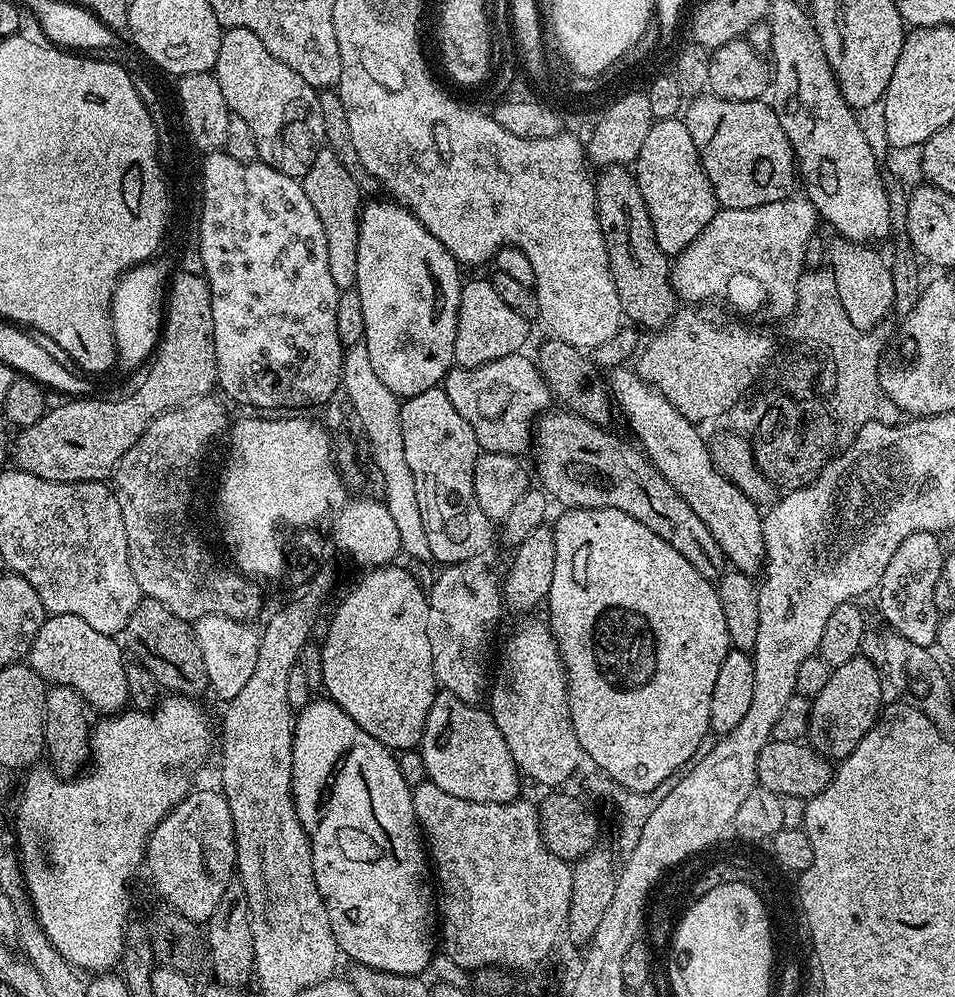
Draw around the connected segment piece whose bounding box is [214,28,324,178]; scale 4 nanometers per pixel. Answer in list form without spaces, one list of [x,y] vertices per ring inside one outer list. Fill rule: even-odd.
[[[229,28],[221,35],[214,75],[231,115],[249,124],[258,142],[258,157],[287,176],[303,178],[324,144],[322,110],[317,89],[278,62],[258,38],[245,28]]]

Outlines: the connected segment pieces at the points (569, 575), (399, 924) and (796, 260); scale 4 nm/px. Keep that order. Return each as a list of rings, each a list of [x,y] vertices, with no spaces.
[[[570,508],[561,513],[556,524],[551,525],[554,534],[554,582],[550,582],[546,609],[568,681],[568,705],[574,722],[574,734],[578,734],[581,753],[587,759],[589,756],[596,763],[595,767],[615,784],[635,792],[649,792],[658,786],[658,782],[666,782],[666,778],[676,776],[692,760],[694,750],[698,750],[698,742],[702,742],[710,730],[710,698],[714,695],[714,681],[730,651],[722,602],[716,593],[716,584],[698,574],[698,570],[694,570],[694,566],[690,566],[690,562],[686,562],[686,558],[678,554],[670,542],[654,534],[654,530],[642,526],[638,518],[630,518],[630,514],[622,514],[622,510],[613,508]]]
[[[313,698],[305,708],[299,709],[292,730],[292,797],[298,810],[298,822],[308,835],[312,847],[314,862],[314,882],[318,882],[318,894],[322,894],[322,902],[326,902],[326,910],[330,914],[330,926],[334,930],[336,947],[344,952],[356,964],[365,964],[374,970],[386,970],[390,974],[406,974],[420,976],[429,971],[432,957],[438,952],[438,896],[434,891],[434,872],[430,867],[430,856],[422,839],[420,825],[416,823],[412,789],[406,778],[402,778],[399,759],[393,749],[388,748],[378,738],[366,734],[342,706],[327,698]]]
[[[789,198],[787,200],[779,200],[778,202],[766,202],[766,206],[750,206],[750,210],[734,210],[733,208],[720,208],[715,214],[714,218],[710,218],[708,225],[702,230],[702,234],[698,234],[698,238],[694,238],[694,242],[690,242],[690,246],[686,246],[679,252],[670,264],[670,279],[672,282],[672,289],[676,291],[677,297],[685,305],[699,306],[709,302],[724,302],[720,300],[728,300],[727,307],[733,313],[739,314],[744,318],[752,318],[755,312],[760,312],[764,307],[766,308],[766,316],[781,317],[783,315],[790,315],[797,311],[796,309],[796,294],[795,286],[798,284],[799,276],[806,269],[804,259],[808,256],[808,243],[811,242],[812,236],[817,231],[817,228],[812,225],[812,211],[816,209],[807,198]]]

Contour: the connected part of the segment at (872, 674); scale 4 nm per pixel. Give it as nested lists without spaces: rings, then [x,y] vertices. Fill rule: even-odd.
[[[861,654],[850,658],[850,662],[835,665],[830,682],[826,682],[825,688],[812,700],[807,743],[833,762],[844,760],[852,753],[856,743],[876,725],[885,703],[880,672],[866,656]]]

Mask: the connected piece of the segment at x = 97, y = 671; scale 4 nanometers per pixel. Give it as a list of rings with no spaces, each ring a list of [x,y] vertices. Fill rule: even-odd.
[[[74,614],[49,615],[42,630],[38,630],[38,638],[34,638],[26,660],[49,685],[70,686],[78,690],[89,709],[97,708],[100,714],[110,714],[128,704],[128,664],[124,660],[125,653],[122,648],[120,653],[116,643],[113,637],[98,634],[94,626],[82,622],[82,618]]]

